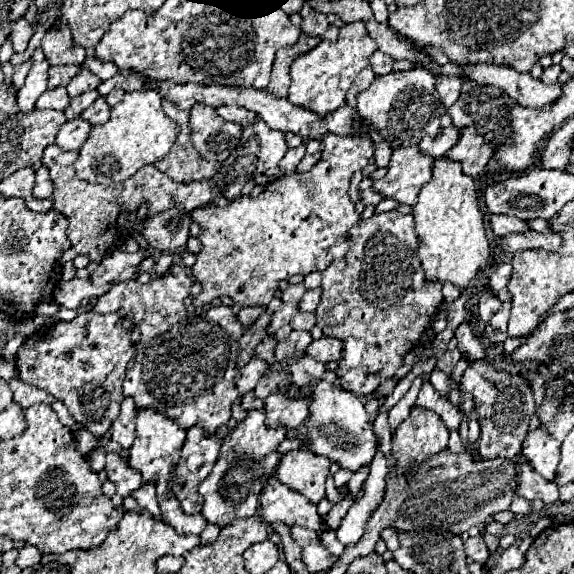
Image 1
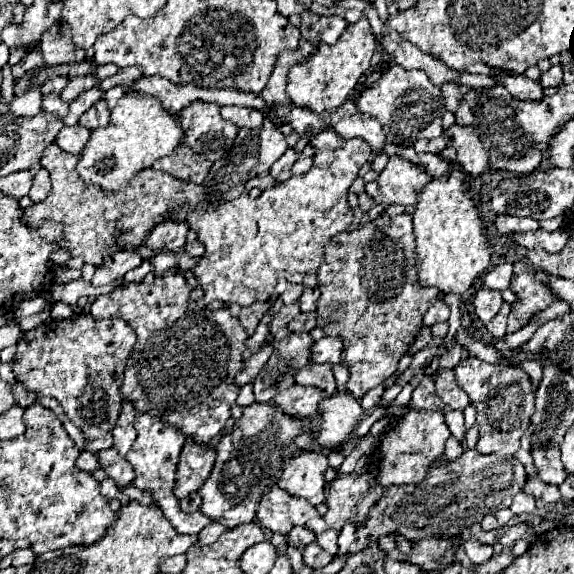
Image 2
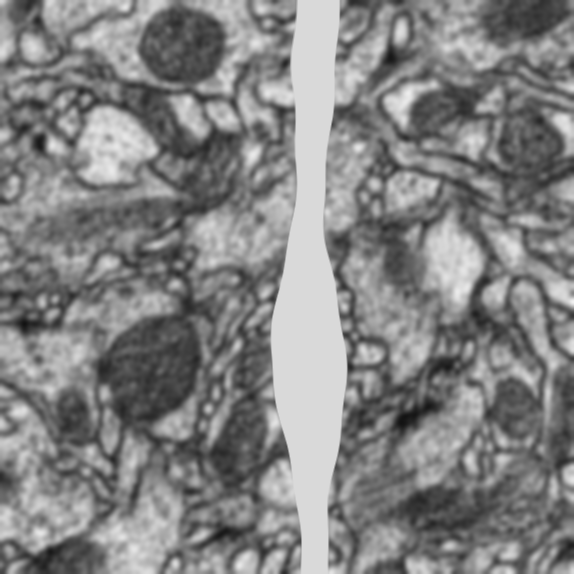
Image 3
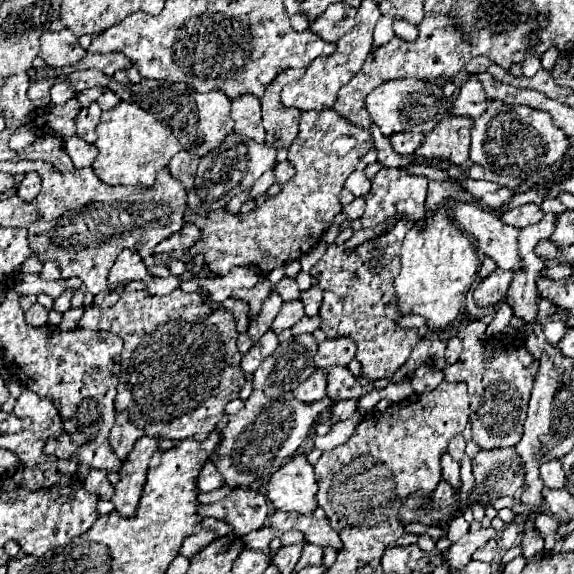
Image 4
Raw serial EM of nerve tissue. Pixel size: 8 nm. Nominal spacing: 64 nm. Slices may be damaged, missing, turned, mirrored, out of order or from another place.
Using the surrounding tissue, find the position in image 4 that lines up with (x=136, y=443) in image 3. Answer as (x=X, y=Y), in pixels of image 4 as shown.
(x=150, y=443)

